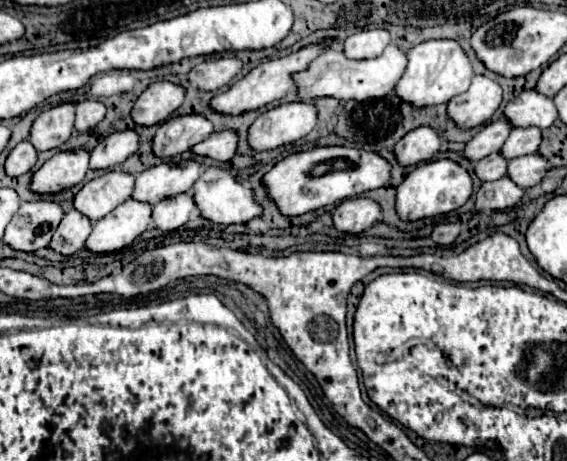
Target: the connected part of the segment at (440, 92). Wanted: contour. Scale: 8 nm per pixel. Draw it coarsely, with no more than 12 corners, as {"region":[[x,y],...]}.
{"region":[[456,39],[408,51],[396,95],[416,107],[470,87],[472,63]]}

